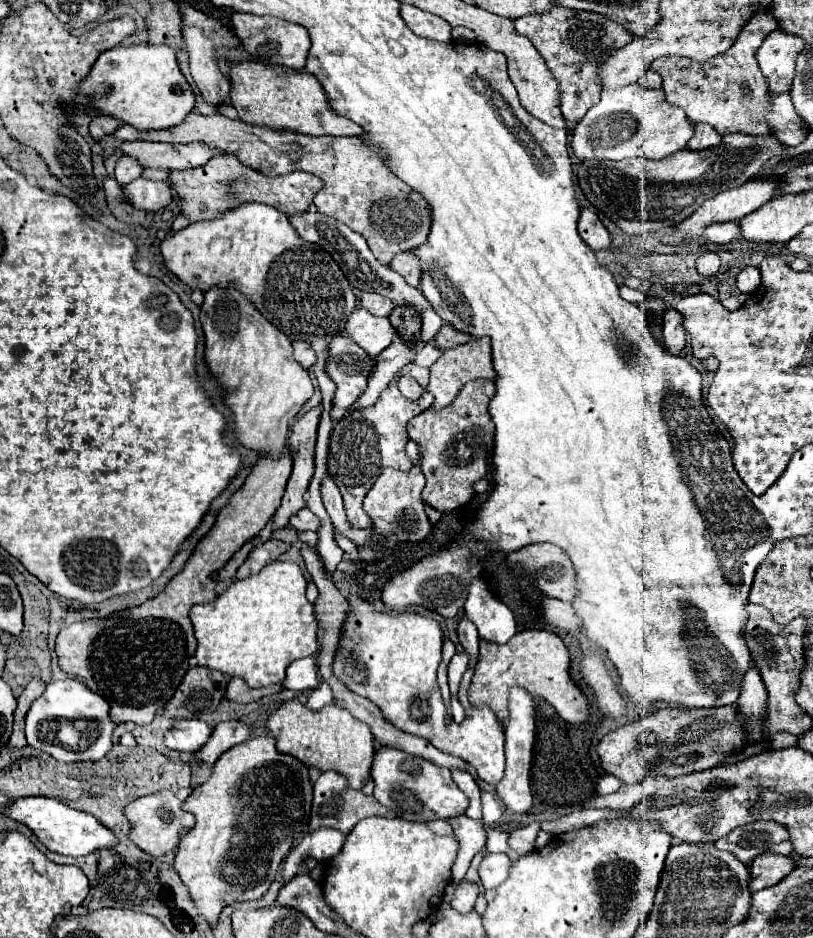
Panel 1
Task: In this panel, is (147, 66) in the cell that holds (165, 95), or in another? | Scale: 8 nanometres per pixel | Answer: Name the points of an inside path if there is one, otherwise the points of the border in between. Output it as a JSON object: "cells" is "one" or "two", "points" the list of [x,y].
{"cells":"one","points":[[158,81]]}

